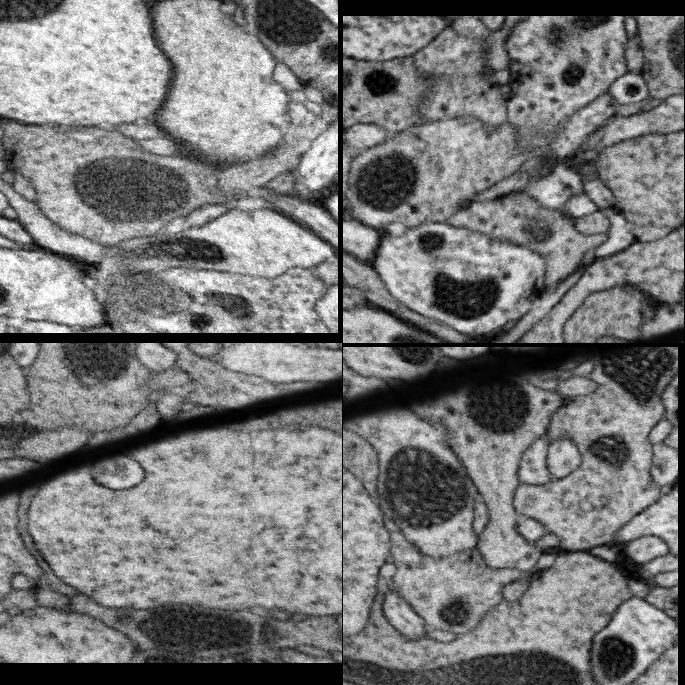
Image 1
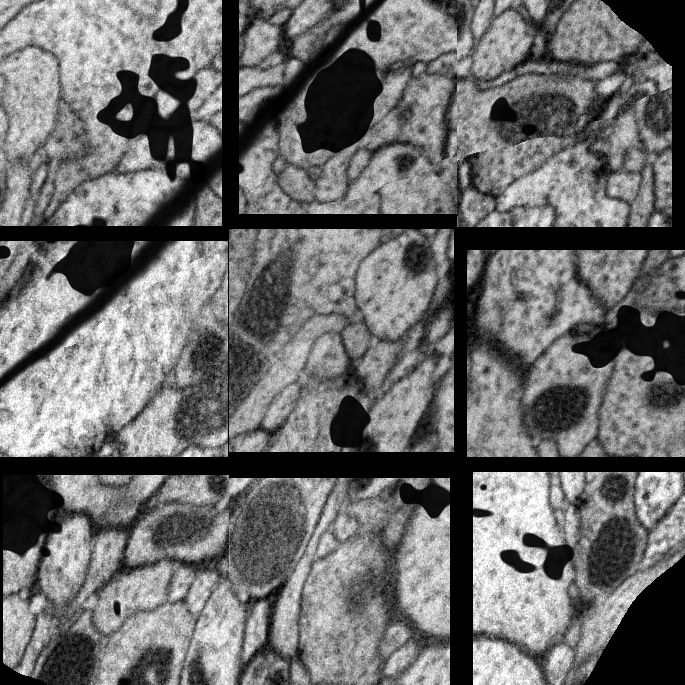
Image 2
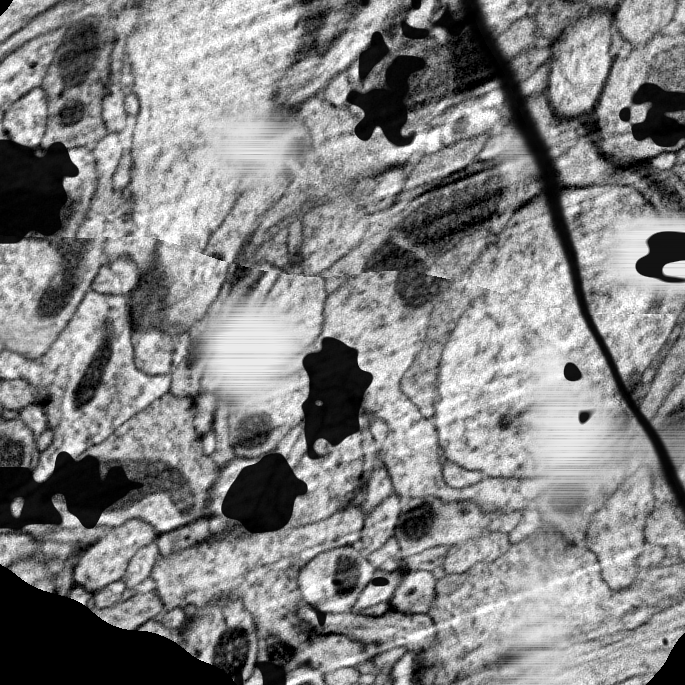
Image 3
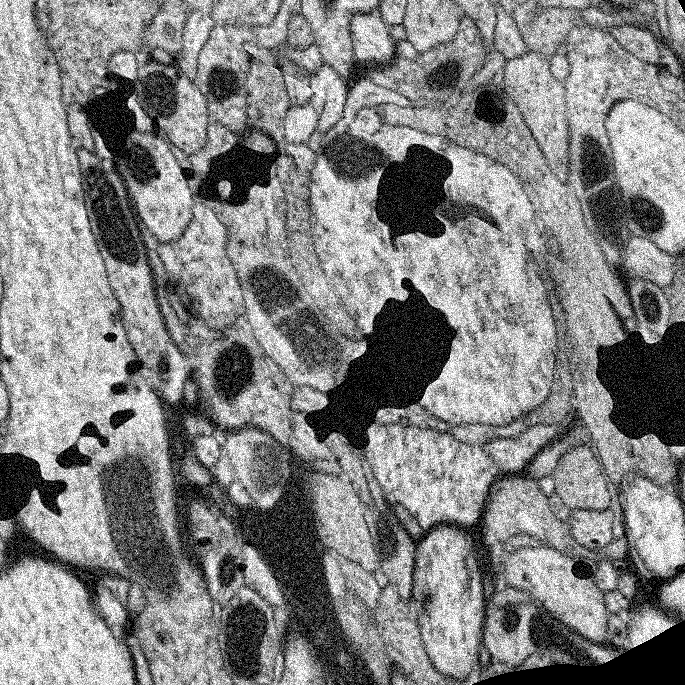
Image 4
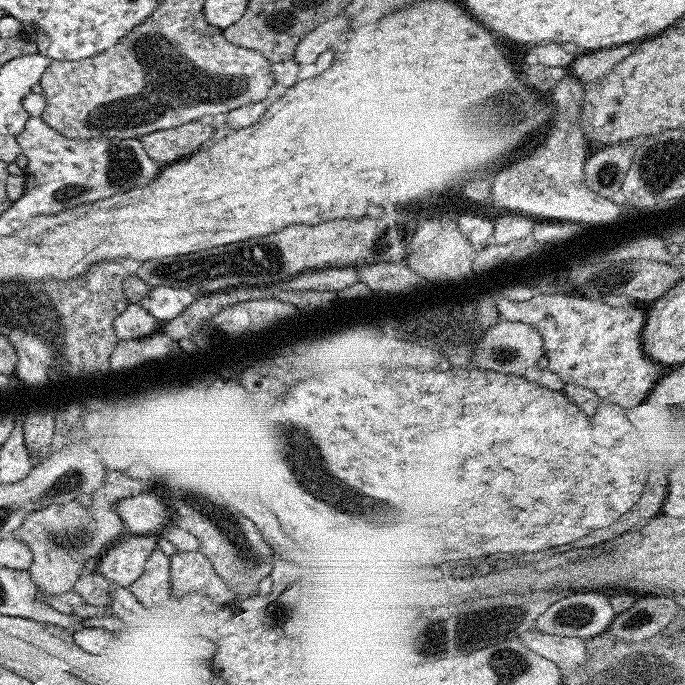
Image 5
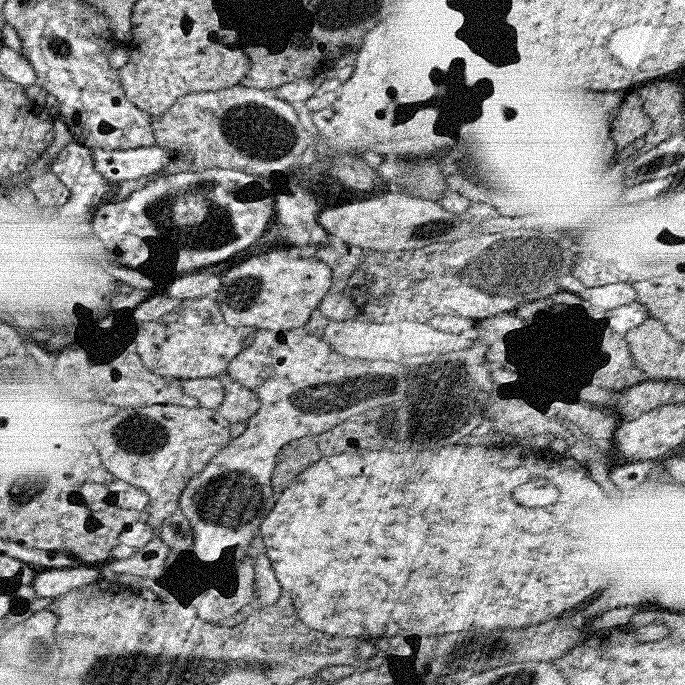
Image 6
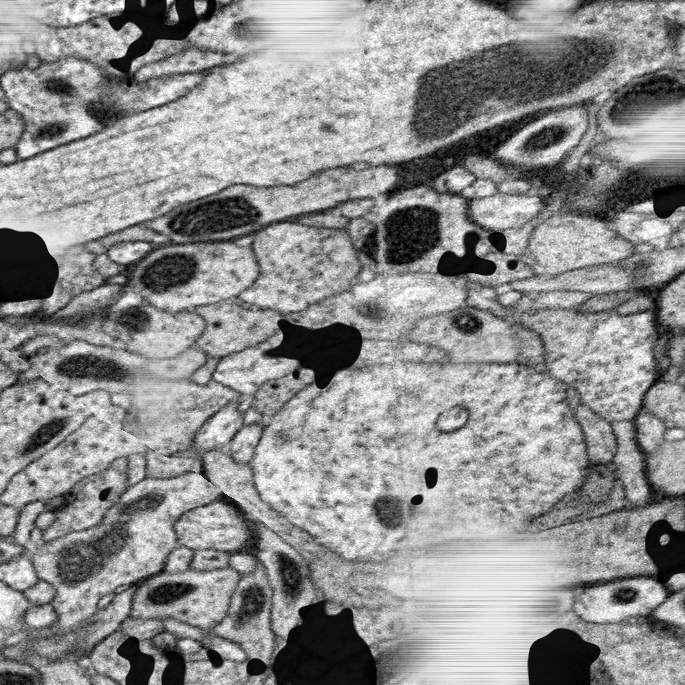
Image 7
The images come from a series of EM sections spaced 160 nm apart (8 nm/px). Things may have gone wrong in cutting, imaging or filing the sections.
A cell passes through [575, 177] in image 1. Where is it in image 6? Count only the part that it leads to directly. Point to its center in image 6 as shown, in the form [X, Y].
[182, 221]

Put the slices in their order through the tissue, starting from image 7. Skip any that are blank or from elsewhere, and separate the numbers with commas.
7, 4, 5, 3, 2, 6, 1

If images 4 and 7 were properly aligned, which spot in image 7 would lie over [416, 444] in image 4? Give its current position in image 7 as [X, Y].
[569, 352]

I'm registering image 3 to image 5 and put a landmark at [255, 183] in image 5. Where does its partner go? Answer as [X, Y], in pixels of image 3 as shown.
[162, 233]

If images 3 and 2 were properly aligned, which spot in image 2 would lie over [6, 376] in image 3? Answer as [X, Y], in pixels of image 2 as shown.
[662, 206]

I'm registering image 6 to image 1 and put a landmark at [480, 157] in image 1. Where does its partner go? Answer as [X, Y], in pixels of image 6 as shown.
[167, 118]

